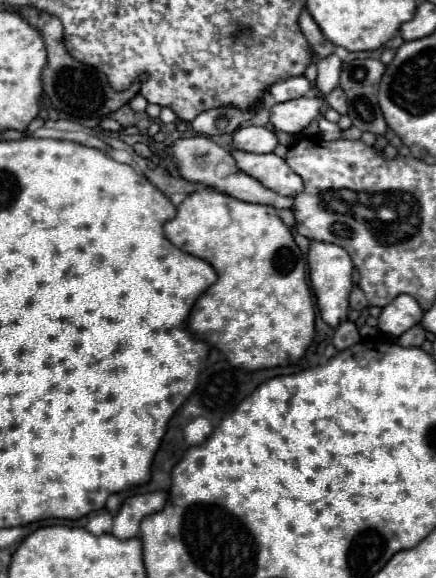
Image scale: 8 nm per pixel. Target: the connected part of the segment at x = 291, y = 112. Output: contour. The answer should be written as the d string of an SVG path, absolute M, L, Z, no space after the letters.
M301 96L301 98L289 100L289 102L275 104L269 112L271 114L269 122L281 132L299 134L319 116L321 104L323 102L315 96Z

